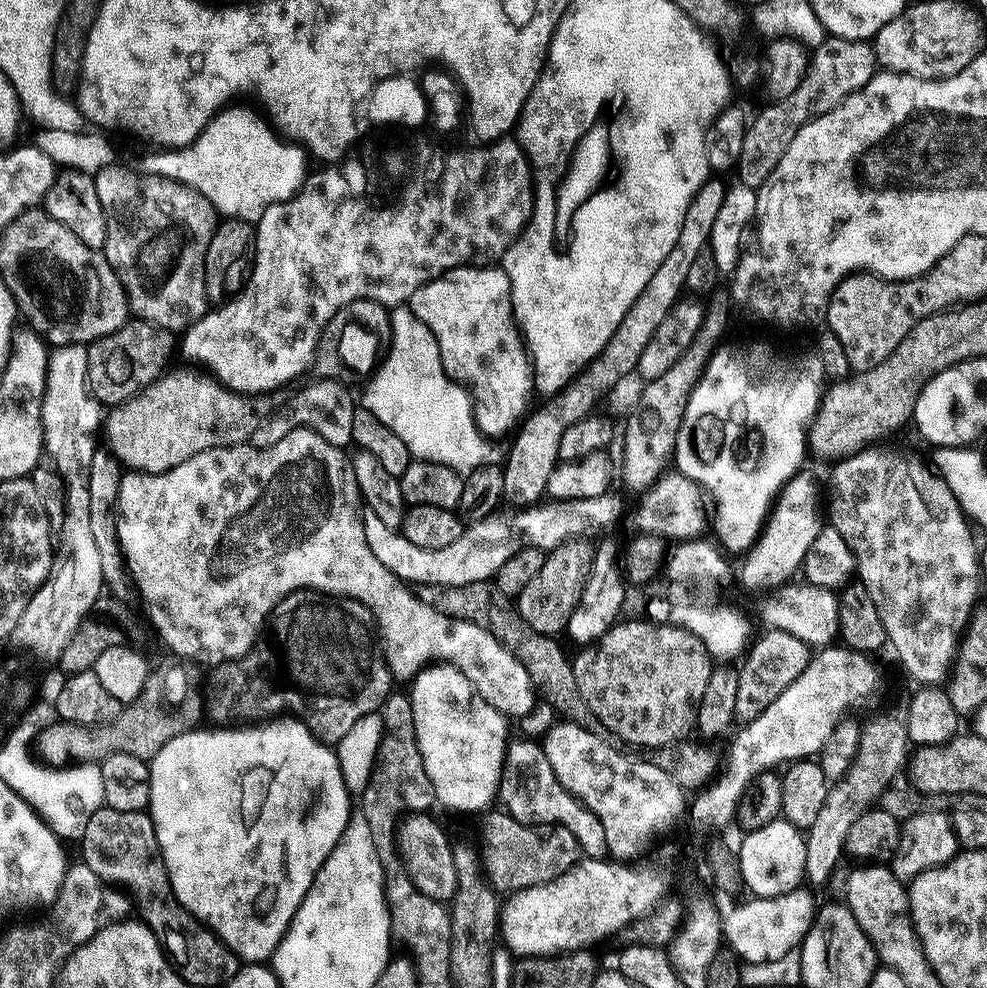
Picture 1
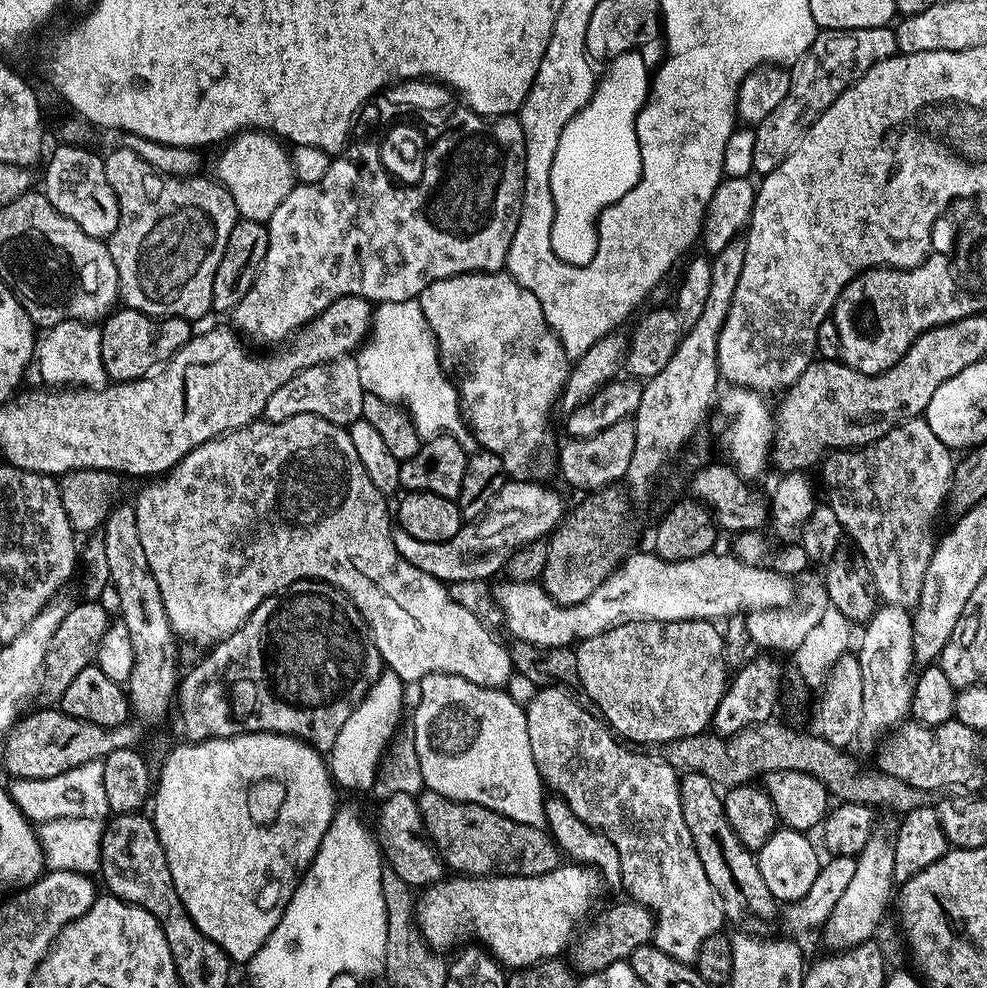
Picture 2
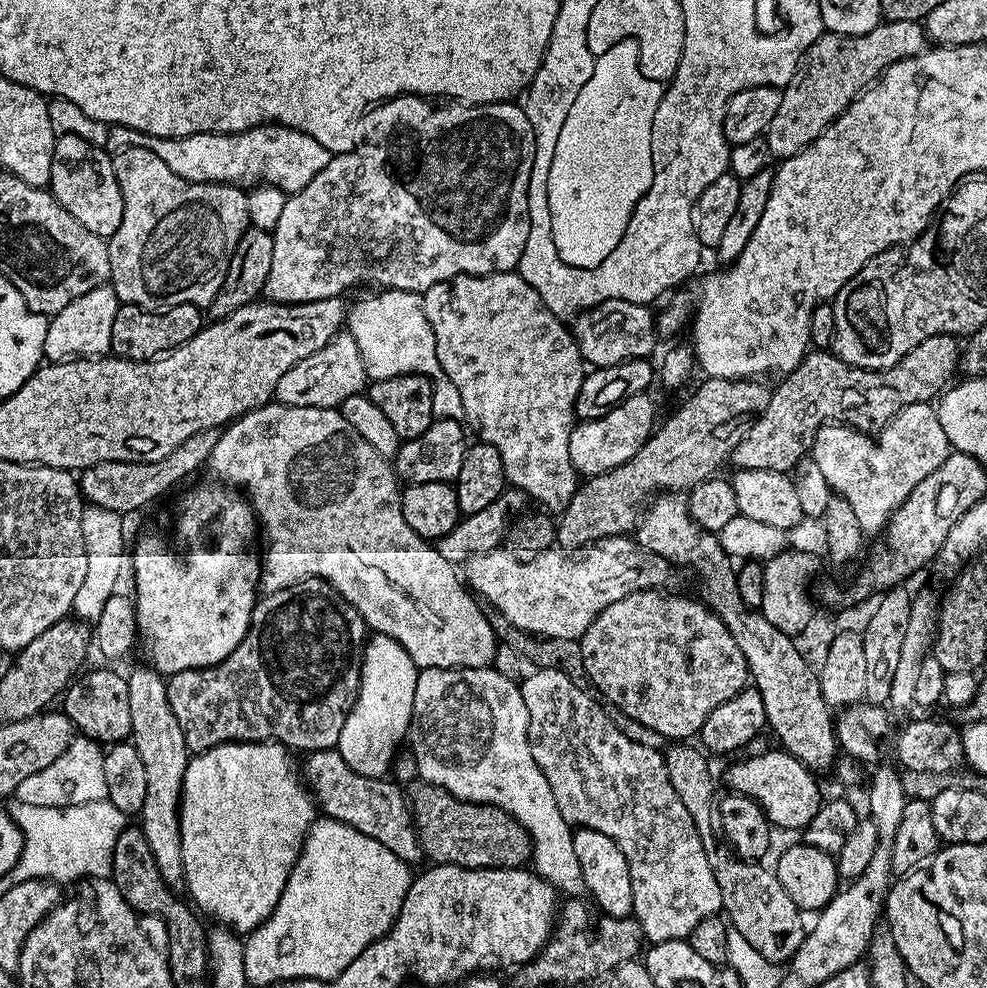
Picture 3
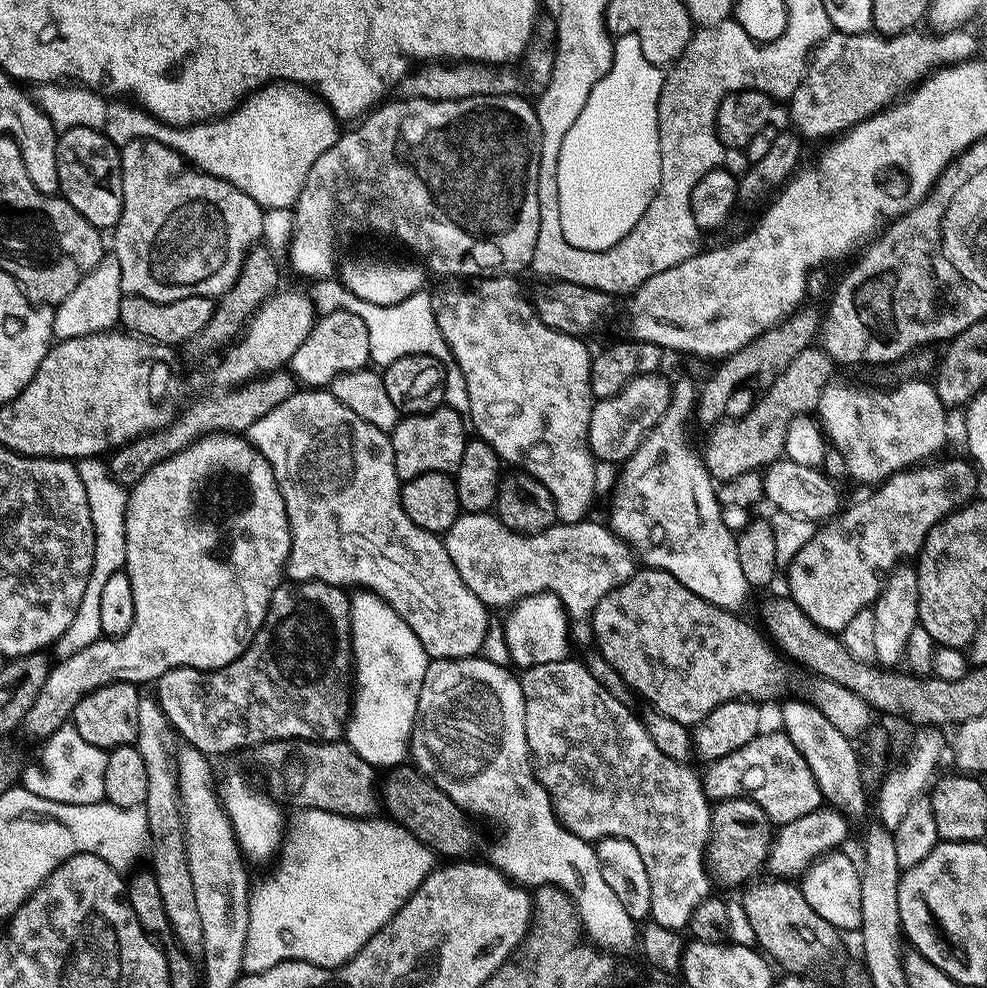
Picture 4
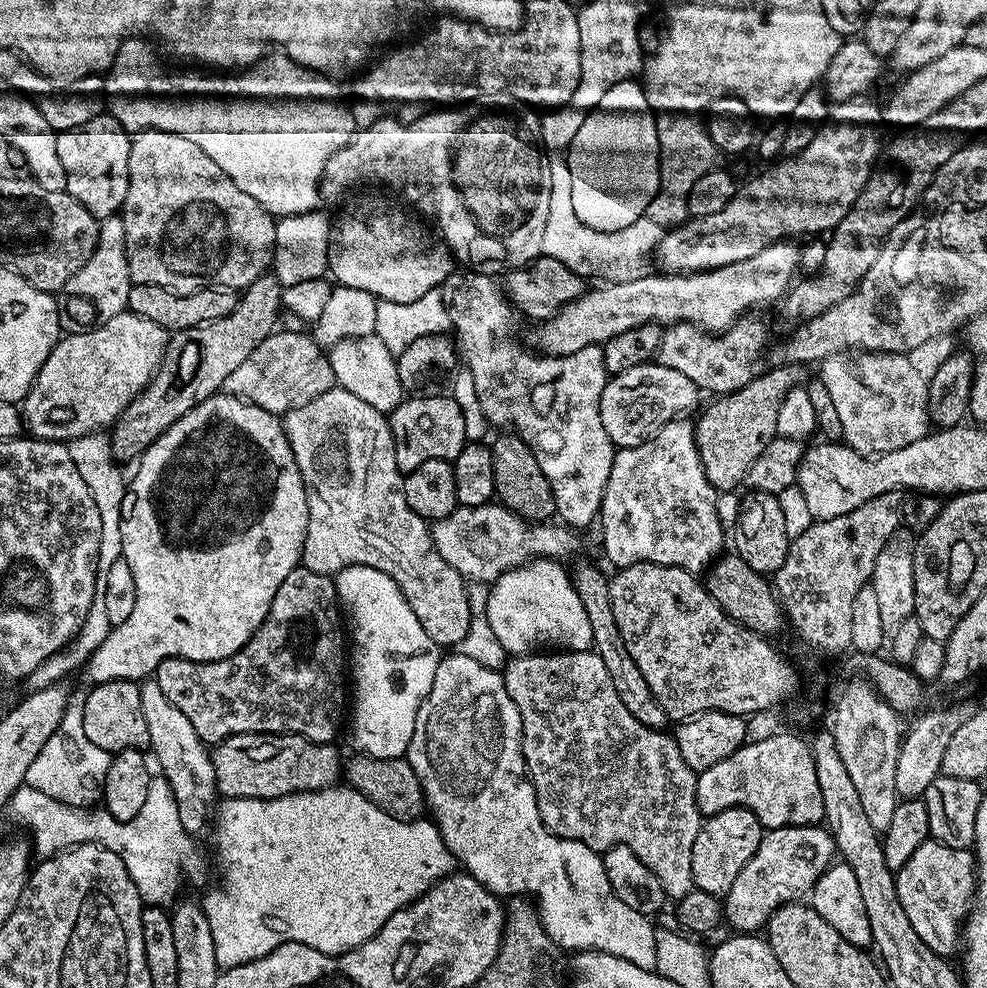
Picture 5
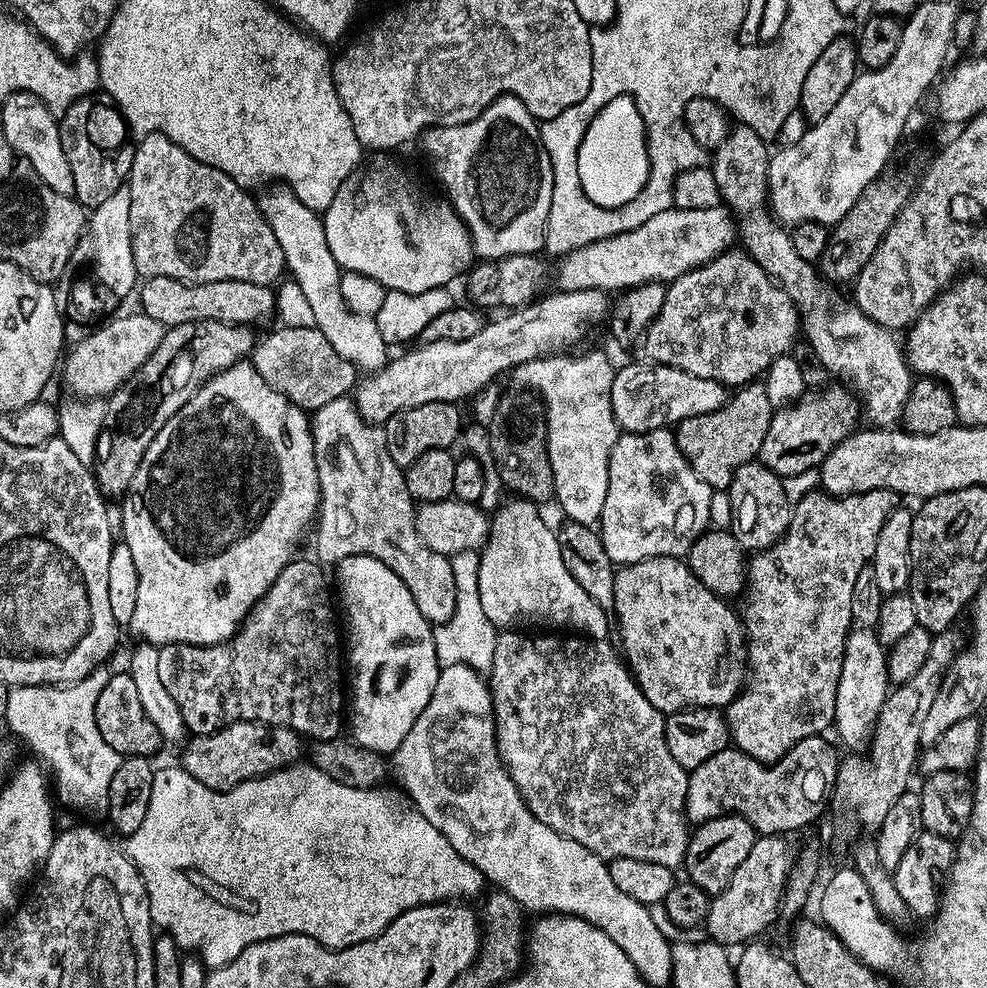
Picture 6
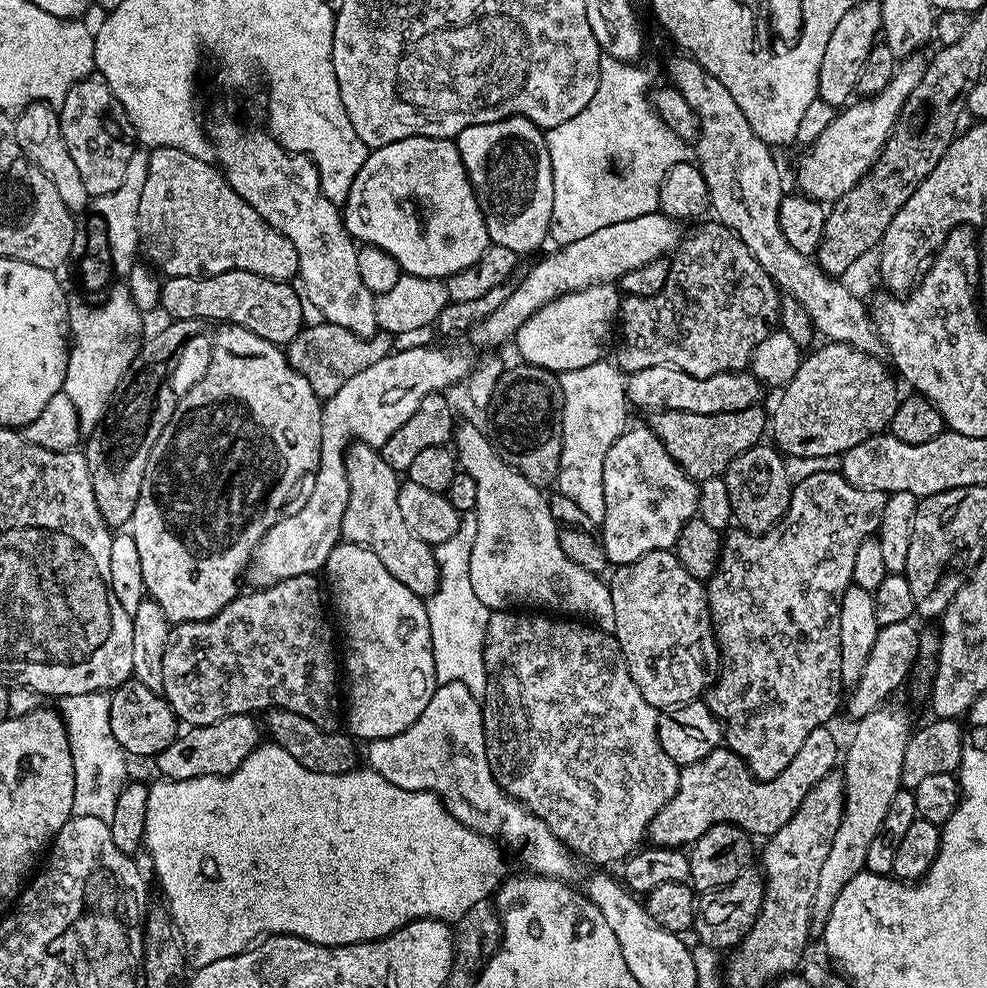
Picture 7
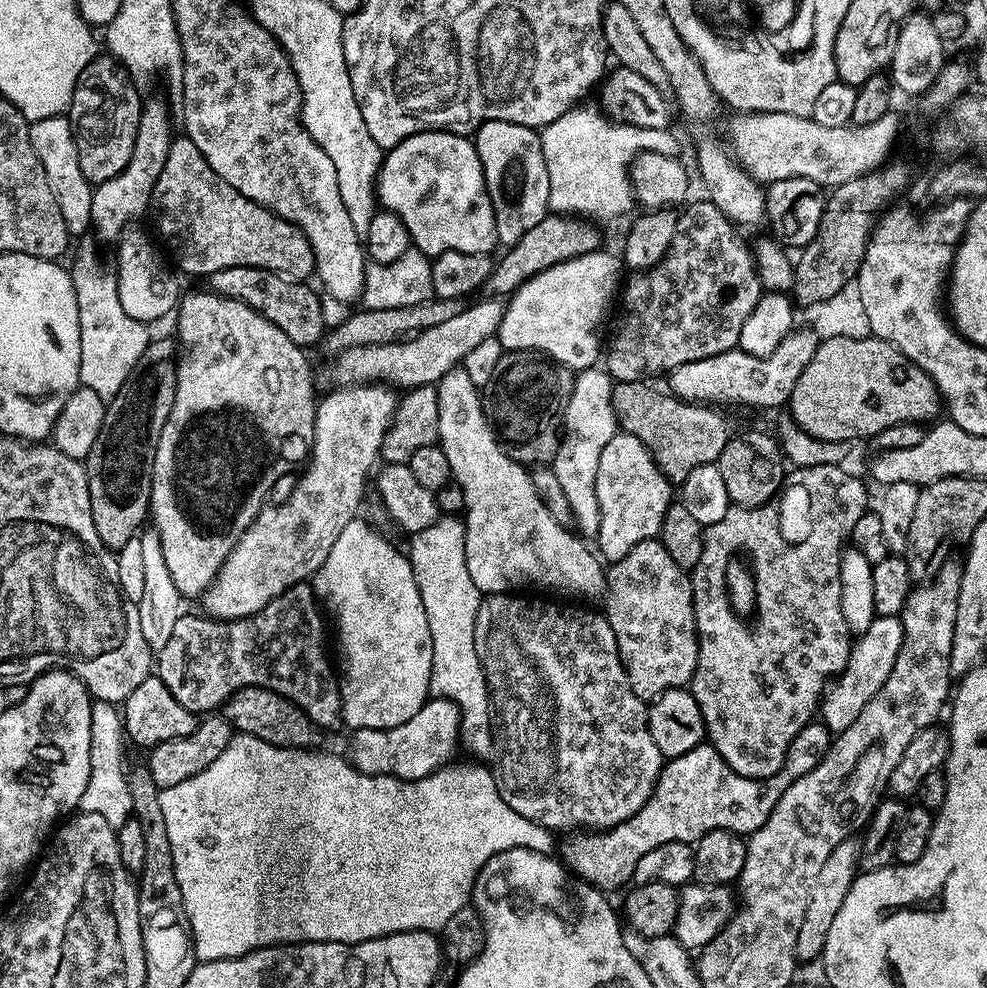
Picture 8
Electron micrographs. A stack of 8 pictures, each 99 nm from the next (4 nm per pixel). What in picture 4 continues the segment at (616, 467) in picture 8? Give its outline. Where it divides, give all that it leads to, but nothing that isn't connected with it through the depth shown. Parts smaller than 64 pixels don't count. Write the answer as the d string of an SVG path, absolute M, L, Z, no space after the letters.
M692 380L672 384L672 398L670 406L666 406L666 414L662 414L660 421L649 430L632 457L623 461L621 468L624 469L612 496L610 527L628 543L641 565L669 572L682 582L682 586L686 586L686 590L698 594L698 598L706 598L706 602L722 610L740 614L748 604L750 587L738 562L737 533L726 528L717 485L704 465L703 455L688 437L688 427L694 424L697 403L698 384Z

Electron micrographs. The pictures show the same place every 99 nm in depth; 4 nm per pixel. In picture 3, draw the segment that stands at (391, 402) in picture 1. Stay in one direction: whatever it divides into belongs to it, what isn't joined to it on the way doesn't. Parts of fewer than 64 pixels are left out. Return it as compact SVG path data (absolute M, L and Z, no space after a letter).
M397 288L377 293L377 296L362 297L356 305L352 304L347 309L346 328L358 344L367 379L385 380L411 372L434 378L433 413L446 420L460 420L464 416L464 407L460 404L460 395L454 382L450 382L446 373L440 371L434 330L426 318L421 293Z

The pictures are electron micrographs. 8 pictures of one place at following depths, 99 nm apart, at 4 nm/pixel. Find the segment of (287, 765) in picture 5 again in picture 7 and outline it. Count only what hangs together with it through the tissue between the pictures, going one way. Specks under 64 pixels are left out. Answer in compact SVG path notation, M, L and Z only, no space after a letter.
M234 714L230 718L219 719L218 722L207 724L204 727L189 727L185 735L183 733L177 737L174 743L171 743L166 750L155 757L154 764L160 772L158 774L163 779L173 781L188 781L190 778L202 776L228 776L242 764L254 748L259 747L262 730L259 723L257 721L255 723L254 720L255 717L250 714Z

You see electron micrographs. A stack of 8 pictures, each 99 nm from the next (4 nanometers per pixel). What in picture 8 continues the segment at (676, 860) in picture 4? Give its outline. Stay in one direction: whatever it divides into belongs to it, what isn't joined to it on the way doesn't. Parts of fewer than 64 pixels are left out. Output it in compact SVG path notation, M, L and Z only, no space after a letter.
M493 592L485 595L478 606L478 618L474 622L474 650L478 654L478 662L484 671L484 680L488 684L488 690L491 697L492 710L492 755L490 757L490 767L492 776L496 780L498 786L498 794L502 794L502 798L506 802L506 806L510 806L510 810L518 810L518 814L522 814L522 818L534 821L535 824L541 824L543 828L551 828L559 830L559 828L568 828L564 830L607 830L618 826L626 818L630 818L638 810L642 810L642 806L650 798L650 794L656 785L656 779L660 777L660 770L666 763L666 757L658 750L658 746L654 746L654 738L648 729L648 708L645 701L638 698L638 694L634 694L634 690L628 681L628 675L624 669L624 663L620 657L618 650L618 642L614 638L614 630L610 630L610 622L607 615L603 611L591 612L588 608L571 608L571 603L560 602L564 604L551 604L548 600L531 600L528 594L509 594L506 592Z

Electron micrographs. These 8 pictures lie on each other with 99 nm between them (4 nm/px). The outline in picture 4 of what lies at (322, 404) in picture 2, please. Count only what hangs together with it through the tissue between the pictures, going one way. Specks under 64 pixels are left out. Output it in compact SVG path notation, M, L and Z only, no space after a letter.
M346 308L323 313L316 321L302 346L296 350L289 364L294 378L305 387L318 390L331 385L342 373L356 372L370 362L370 338L366 324L358 312L350 314Z

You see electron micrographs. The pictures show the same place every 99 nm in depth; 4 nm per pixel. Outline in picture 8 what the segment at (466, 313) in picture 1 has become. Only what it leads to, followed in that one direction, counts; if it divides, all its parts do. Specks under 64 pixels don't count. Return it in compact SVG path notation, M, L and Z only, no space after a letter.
M593 366L583 369L576 376L570 394L570 402L564 411L564 427L560 445L550 467L558 474L558 482L570 502L570 510L579 535L584 538L599 537L602 514L598 510L598 461L606 442L614 438L618 431L614 406L612 405L612 385L614 381L603 367Z

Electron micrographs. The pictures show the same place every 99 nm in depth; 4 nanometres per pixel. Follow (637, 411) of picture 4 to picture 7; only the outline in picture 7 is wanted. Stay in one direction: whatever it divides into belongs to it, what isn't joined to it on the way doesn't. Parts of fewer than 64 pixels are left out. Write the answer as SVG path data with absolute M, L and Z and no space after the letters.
M650 366L627 377L628 403L633 409L645 408L648 414L678 410L694 414L737 412L757 407L761 403L762 385L751 371L723 372L710 378L698 378L670 366Z

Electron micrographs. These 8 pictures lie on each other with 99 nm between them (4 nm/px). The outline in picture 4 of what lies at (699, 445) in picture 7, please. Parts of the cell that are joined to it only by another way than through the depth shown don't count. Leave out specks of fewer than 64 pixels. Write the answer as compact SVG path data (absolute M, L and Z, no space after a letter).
M823 347L802 350L783 374L756 401L744 416L729 418L713 427L708 445L702 448L704 465L713 481L733 480L747 472L767 469L769 464L784 456L784 443L790 422L799 416L815 413L820 407L820 395L827 384L833 383L834 362Z

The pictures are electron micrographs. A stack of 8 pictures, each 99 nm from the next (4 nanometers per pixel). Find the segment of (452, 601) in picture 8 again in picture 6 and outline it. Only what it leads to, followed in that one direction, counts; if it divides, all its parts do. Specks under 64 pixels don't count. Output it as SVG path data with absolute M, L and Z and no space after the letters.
M462 550L450 559L454 570L456 601L454 614L450 614L448 621L433 627L432 637L436 657L442 666L470 666L478 673L491 673L498 629L490 622L490 618L486 618L486 613L482 611L482 598L478 598L479 551Z

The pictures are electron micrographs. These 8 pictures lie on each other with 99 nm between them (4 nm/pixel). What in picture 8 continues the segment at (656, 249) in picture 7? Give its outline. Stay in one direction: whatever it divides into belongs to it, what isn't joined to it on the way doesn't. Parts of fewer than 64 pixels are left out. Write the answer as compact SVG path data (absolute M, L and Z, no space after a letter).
M484 296L477 304L469 303L454 318L438 326L430 326L411 338L346 349L333 359L336 361L328 368L328 380L336 388L373 382L383 382L400 390L420 388L423 384L435 385L451 368L463 365L470 350L499 333L505 307L505 297Z

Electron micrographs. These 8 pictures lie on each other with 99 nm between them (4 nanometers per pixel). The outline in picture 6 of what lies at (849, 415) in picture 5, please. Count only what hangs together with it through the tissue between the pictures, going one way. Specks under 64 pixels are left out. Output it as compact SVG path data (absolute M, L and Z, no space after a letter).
M736 126L731 129L722 142L720 148L715 149L710 160L710 167L714 174L714 182L718 182L720 199L726 205L729 212L738 221L738 236L742 241L743 251L752 257L758 266L767 276L771 276L785 294L796 303L796 310L802 321L802 332L807 343L811 345L814 354L822 362L822 366L831 373L833 377L841 376L843 383L850 386L851 391L858 397L863 415L872 426L882 429L891 429L900 424L900 415L904 409L906 398L912 389L914 373L908 367L905 349L895 340L889 329L878 326L862 310L856 307L855 303L843 300L839 291L833 290L822 279L817 265L813 261L802 258L798 250L794 250L794 242L791 235L783 227L778 226L771 211L766 207L768 202L768 162L770 159L770 148L762 137L754 134L754 130L743 126Z

